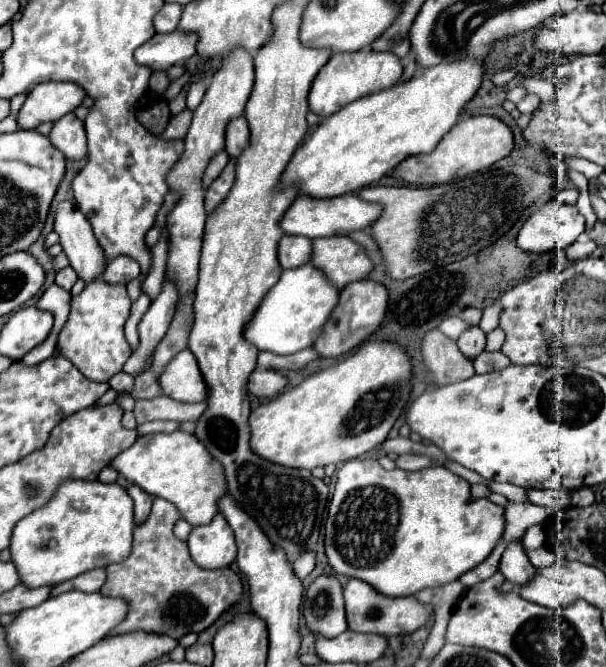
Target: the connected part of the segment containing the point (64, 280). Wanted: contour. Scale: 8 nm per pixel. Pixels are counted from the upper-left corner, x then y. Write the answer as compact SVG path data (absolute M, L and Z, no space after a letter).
M70 266L62 268L62 270L56 274L56 284L62 286L64 290L70 290L70 288L76 284L76 280L78 280L78 276L76 276L76 272L74 272Z

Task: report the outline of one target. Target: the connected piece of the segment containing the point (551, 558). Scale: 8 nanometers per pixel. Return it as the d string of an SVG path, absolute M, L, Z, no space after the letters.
M538 548L538 550L526 552L526 554L528 554L534 568L548 568L548 566L552 566L556 562L556 554L550 548Z

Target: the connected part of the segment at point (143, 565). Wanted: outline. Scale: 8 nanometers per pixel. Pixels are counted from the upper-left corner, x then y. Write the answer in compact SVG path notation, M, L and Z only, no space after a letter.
M154 498L150 516L144 520L144 524L140 522L134 526L132 554L118 564L106 566L106 582L100 588L100 594L120 596L130 602L126 620L114 628L110 636L144 630L168 634L174 640L180 640L188 632L200 632L208 628L242 596L242 582L230 568L208 572L192 562L188 544L174 536L174 524L180 518L182 516L174 504Z

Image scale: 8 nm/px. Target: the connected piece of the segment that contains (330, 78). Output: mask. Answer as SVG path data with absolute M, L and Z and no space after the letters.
M358 50L358 52L334 52L330 60L316 74L310 88L310 110L318 116L330 116L348 102L358 100L360 96L380 92L394 86L402 76L402 62L392 52L376 50Z

